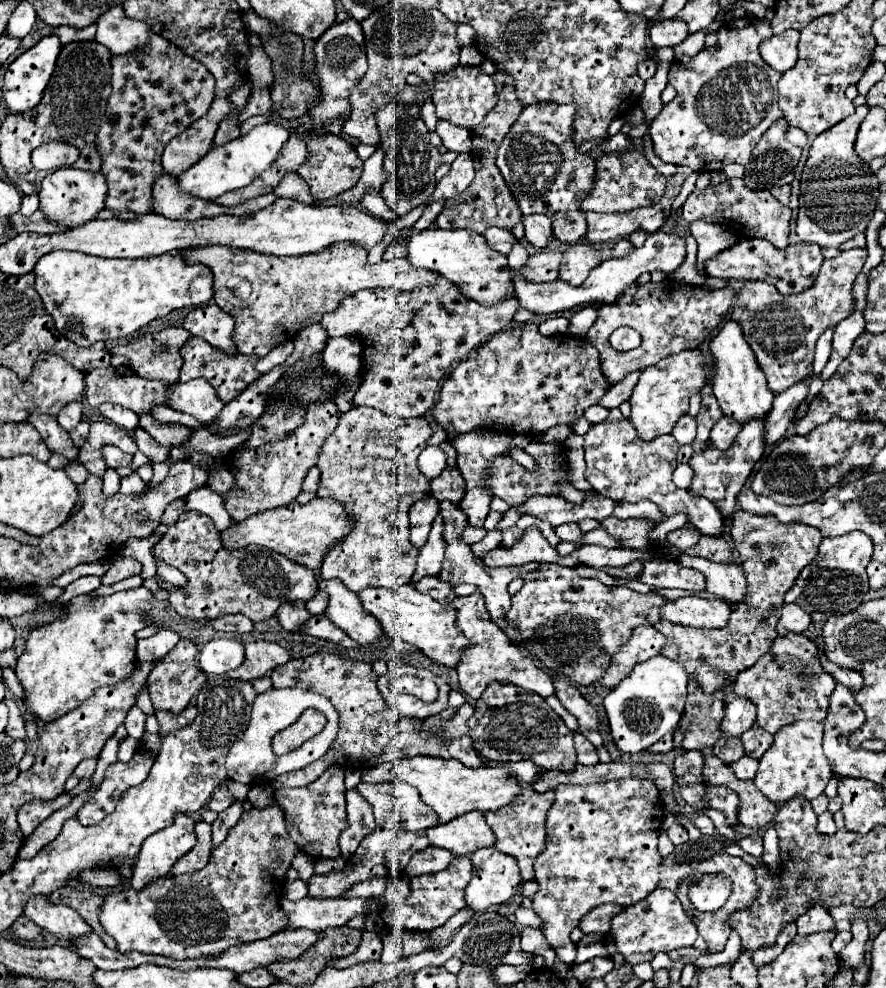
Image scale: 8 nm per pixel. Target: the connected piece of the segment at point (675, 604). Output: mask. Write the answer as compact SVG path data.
M684 596L668 600L660 608L662 620L698 628L724 628L730 616L730 604L720 598L702 598L702 596Z

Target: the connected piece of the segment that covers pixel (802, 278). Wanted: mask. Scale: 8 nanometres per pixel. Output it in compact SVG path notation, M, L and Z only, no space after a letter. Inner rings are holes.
M742 238L732 248L720 252L712 260L706 262L706 274L718 278L742 278L742 280L764 280L776 286L782 294L796 294L810 288L820 272L820 264L824 262L822 250L816 244L794 244L784 250L774 248L770 242L760 238Z

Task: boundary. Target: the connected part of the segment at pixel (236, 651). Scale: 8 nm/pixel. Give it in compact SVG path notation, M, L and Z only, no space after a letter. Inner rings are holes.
M212 640L200 650L200 670L206 674L224 674L240 668L244 662L244 646L236 640Z

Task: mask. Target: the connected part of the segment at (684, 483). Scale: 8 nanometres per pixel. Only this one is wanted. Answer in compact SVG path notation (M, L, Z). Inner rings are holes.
M678 464L674 470L674 484L678 488L690 488L692 482L692 468L688 464Z

